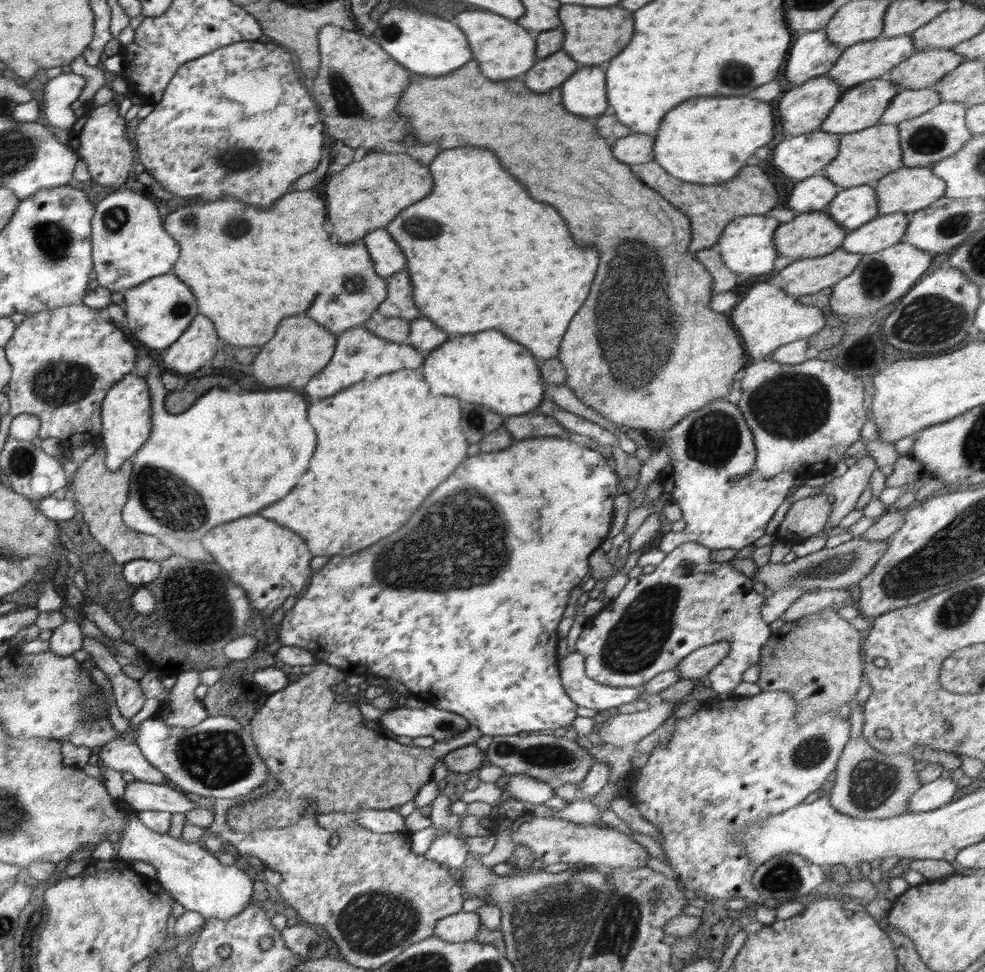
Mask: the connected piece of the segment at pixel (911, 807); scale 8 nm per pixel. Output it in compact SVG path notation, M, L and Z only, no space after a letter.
M947 773L940 778L922 785L910 798L907 810L912 812L928 811L950 803L959 786Z

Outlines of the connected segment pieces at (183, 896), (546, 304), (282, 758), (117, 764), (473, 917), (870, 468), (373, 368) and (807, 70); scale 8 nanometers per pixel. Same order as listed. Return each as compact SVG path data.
M129 811L129 819L117 844L119 860L131 863L144 861L156 868L156 878L163 888L186 911L200 913L205 919L228 920L246 910L253 901L253 883L246 872L235 865L223 866L217 855L196 843L183 842L167 834L153 832L139 820L138 811Z
M444 150L432 160L430 172L434 176L434 190L424 200L404 208L385 228L408 260L414 304L420 314L448 332L450 339L456 334L496 328L518 344L524 344L536 358L557 358L562 336L592 286L598 266L596 250L574 246L558 212L548 204L532 200L526 190L502 170L490 150Z
M317 663L314 670L310 673L302 675L297 682L286 685L282 690L273 692L266 699L266 702L256 710L256 714L251 720L249 731L253 738L255 747L257 748L257 754L264 760L266 766L269 768L269 773L275 776L280 781L280 787L273 790L271 793L262 795L255 801L247 801L242 805L232 807L226 813L226 824L235 831L250 834L262 829L272 828L286 828L286 826L292 826L296 824L298 819L301 819L305 808L310 804L314 803L317 806L315 810L315 816L327 813L327 812L354 812L358 809L378 809L388 810L394 808L394 806L401 806L405 802L410 802L418 794L418 791L425 785L428 784L432 779L432 768L439 765L440 760L446 756L449 752L462 748L463 746L475 744L476 740L481 737L481 732L475 726L470 725L463 733L453 736L448 740L436 741L431 747L423 748L411 745L401 745L396 740L388 738L384 733L376 733L372 729L368 730L362 723L363 714L359 711L357 705L350 705L347 702L336 703L334 701L335 694L330 691L330 687L334 684L339 684L345 680L345 674L336 667L330 666L326 663Z
M120 737L104 743L99 751L99 765L121 772L130 772L138 781L172 785L166 773L152 766L142 749L132 740Z
M460 912L436 922L433 935L448 942L472 941L479 928L477 912Z
M870 453L860 456L857 463L847 467L847 471L839 477L830 477L830 482L821 488L801 487L792 498L802 499L816 494L828 494L835 500L830 506L828 524L838 526L840 520L855 508L857 500L870 484L870 476L876 468L876 461Z
M363 326L349 328L336 336L338 336L338 342L336 342L336 350L334 350L330 364L326 368L322 368L316 376L312 376L312 380L308 380L308 384L304 386L304 390L310 396L326 398L326 396L332 396L332 394L348 388L350 384L354 384L358 380L370 382L388 372L396 372L402 368L418 368L425 362L424 357L416 348L405 343L390 342L385 338L380 338L367 331Z
M823 30L806 32L792 44L784 76L792 87L800 86L811 78L827 74L842 51L842 47L828 40Z

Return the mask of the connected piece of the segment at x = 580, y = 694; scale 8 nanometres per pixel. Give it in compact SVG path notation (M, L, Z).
M565 638L559 639L556 653L559 658L559 677L562 686L564 687L566 694L570 697L570 700L575 702L578 707L584 706L584 708L594 708L598 711L609 714L614 712L620 705L641 699L642 685L613 687L592 680L592 678L585 673L584 656L576 651L570 652Z

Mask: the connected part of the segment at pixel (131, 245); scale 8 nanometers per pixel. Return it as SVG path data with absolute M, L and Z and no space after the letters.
M134 190L108 194L93 216L93 261L99 286L125 292L141 282L172 272L179 244L162 228L158 208Z

